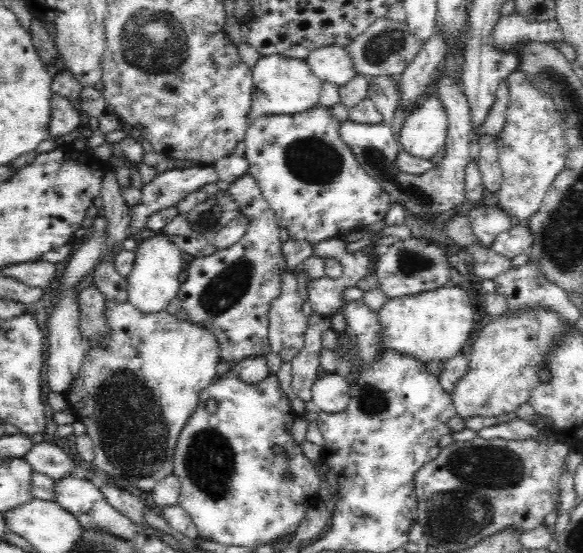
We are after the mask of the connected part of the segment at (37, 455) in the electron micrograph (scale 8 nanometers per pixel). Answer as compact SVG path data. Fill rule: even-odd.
M46 440L32 443L21 457L26 464L30 465L33 472L48 475L52 480L70 473L77 465L68 458L62 449Z

